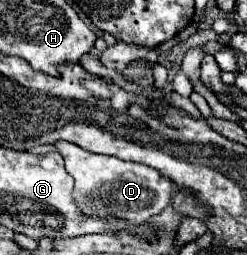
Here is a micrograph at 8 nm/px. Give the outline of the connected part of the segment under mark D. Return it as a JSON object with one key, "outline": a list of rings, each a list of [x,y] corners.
{"outline":[[[58,141],[56,143],[58,153],[64,157],[66,171],[74,177],[74,193],[76,203],[84,215],[96,215],[96,217],[120,217],[128,223],[142,225],[146,223],[152,215],[162,213],[168,205],[172,205],[176,211],[196,217],[196,219],[206,219],[208,209],[200,207],[196,203],[194,193],[190,191],[178,191],[176,185],[168,183],[166,177],[162,177],[156,169],[132,163],[132,161],[122,161],[118,157],[108,157],[108,155],[96,155],[90,153],[78,145],[72,145],[68,141]]]}

